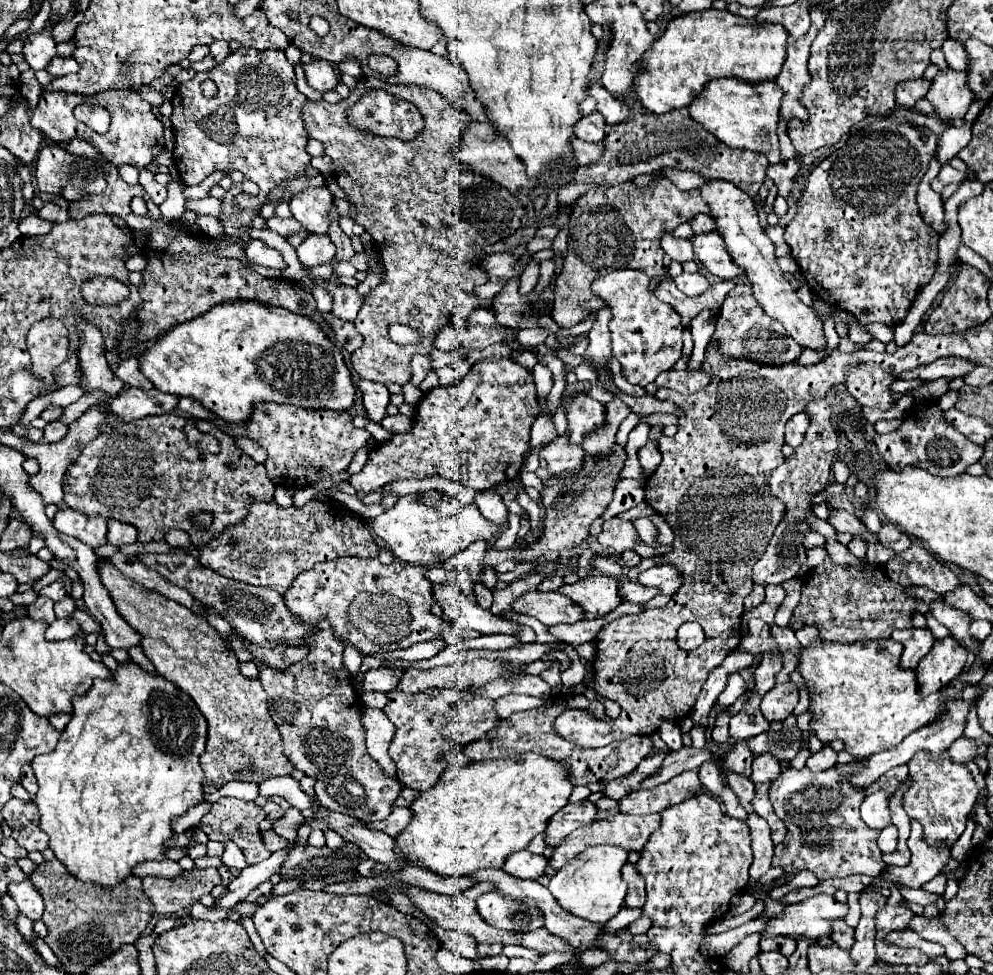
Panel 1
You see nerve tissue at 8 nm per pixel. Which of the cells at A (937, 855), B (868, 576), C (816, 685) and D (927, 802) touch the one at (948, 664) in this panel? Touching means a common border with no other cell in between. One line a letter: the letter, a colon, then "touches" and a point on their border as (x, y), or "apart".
A: apart
B: apart
C: touches (930, 693)
D: apart

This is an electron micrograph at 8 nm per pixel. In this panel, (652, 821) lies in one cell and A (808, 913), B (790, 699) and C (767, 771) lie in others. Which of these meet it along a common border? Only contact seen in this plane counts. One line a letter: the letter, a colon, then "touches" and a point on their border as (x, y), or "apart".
A: apart
B: apart
C: apart

